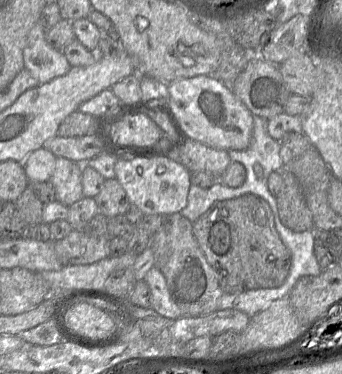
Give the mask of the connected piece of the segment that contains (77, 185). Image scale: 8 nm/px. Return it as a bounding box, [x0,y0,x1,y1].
[49,157,84,206]

